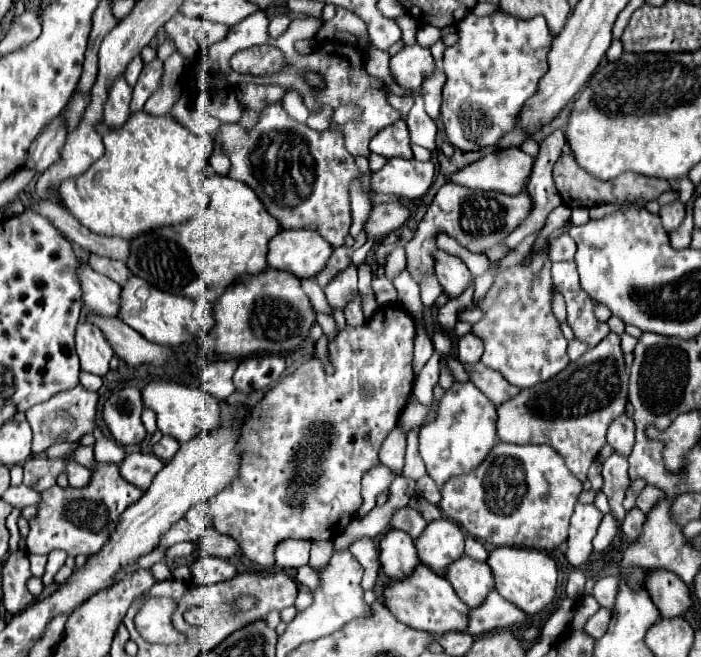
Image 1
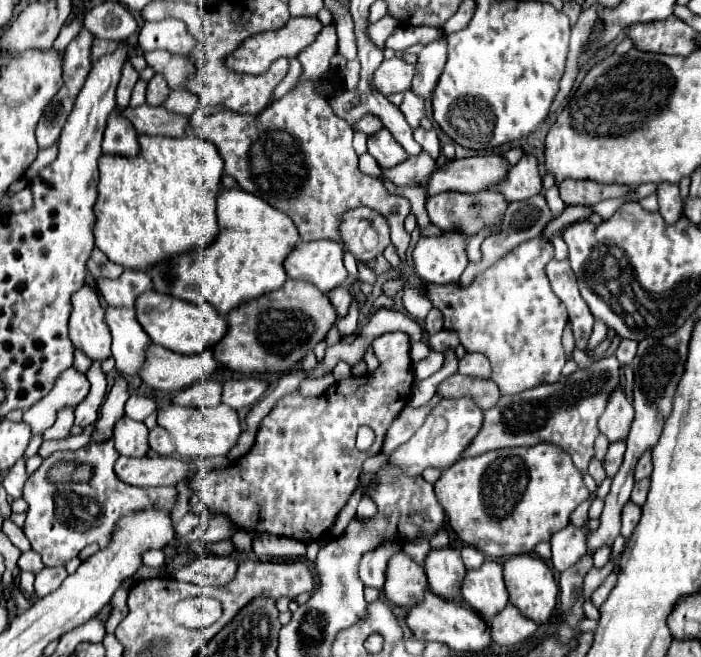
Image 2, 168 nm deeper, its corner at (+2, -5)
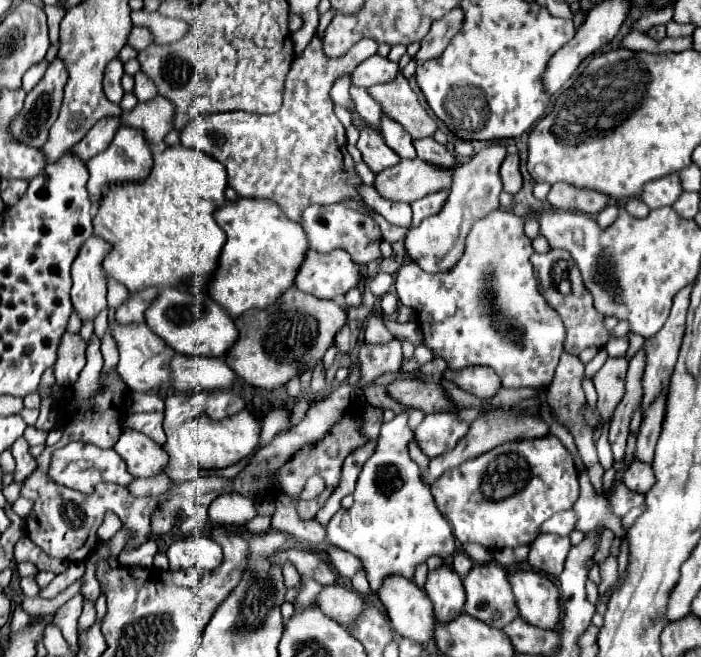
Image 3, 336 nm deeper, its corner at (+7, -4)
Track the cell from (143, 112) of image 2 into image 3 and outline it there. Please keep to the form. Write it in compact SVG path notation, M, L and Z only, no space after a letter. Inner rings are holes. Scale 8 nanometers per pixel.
M108 116L100 120L100 124L94 124L90 132L72 148L72 152L82 160L90 160L94 154L104 152L108 148L108 144L112 142L112 136L120 126L122 126L122 120L116 116Z

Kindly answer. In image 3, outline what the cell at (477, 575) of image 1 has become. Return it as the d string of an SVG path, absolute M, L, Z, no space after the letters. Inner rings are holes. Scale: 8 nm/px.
M496 562L474 564L472 570L468 572L468 576L464 578L464 588L466 588L466 604L464 604L466 614L490 624L492 628L504 628L504 624L508 624L512 618L516 618L518 612L516 612L514 594L508 584L508 574L500 564L496 564Z

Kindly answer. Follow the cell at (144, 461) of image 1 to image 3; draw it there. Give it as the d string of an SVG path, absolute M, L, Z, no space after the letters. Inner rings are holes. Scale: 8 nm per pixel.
M72 442L64 448L58 448L52 454L48 476L52 480L56 480L56 484L62 484L62 486L86 492L86 494L92 494L96 484L100 484L100 482L128 486L132 480L136 480L136 476L132 476L128 472L124 460L120 460L120 454L116 454L114 450L102 450L102 448L96 448L92 444L84 444L84 442Z

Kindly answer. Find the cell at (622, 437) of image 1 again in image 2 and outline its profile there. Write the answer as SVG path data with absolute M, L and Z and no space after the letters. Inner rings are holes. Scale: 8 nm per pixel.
M621 385L609 395L605 413L599 417L599 431L609 441L625 439L633 421L633 405L627 401Z

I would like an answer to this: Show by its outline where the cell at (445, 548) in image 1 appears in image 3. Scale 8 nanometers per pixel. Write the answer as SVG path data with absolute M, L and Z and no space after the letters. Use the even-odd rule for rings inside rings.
M442 564L436 570L428 572L428 580L424 586L428 598L434 604L434 616L440 622L454 620L464 608L464 586L460 576L456 576L450 564Z

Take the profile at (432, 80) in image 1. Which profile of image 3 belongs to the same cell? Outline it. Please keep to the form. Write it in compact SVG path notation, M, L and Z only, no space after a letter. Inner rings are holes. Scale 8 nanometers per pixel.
M454 8L454 12L448 12L448 16L436 20L432 24L428 36L424 36L424 40L420 42L420 50L414 56L416 66L422 66L424 62L428 62L432 58L438 58L444 52L444 48L448 46L452 36L460 30L462 18L464 16L462 16L460 8Z

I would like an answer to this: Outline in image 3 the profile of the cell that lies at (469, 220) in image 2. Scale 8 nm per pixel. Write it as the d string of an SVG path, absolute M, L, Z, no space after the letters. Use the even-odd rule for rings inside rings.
M440 190L440 192L434 192L434 194L428 194L416 202L412 202L412 212L414 212L414 220L412 220L412 226L418 226L424 218L428 216L434 216L442 210L446 198L448 198L450 190Z

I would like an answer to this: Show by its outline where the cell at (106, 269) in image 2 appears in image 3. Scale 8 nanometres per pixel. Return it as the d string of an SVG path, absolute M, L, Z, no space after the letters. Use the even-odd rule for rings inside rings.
M106 276L106 282L108 282L108 306L116 308L126 300L128 290L120 282L116 282L112 276Z

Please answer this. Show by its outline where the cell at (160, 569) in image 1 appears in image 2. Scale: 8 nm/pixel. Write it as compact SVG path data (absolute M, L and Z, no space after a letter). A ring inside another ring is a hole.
M149 549L145 555L143 555L143 563L147 567L161 567L165 563L165 553L161 549Z

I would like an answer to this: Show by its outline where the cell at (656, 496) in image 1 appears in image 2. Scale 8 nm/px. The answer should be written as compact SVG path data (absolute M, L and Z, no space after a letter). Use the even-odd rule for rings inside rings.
M641 479L641 481L635 483L635 487L633 487L631 501L637 503L637 505L643 505L645 499L647 499L647 493L649 493L649 479Z

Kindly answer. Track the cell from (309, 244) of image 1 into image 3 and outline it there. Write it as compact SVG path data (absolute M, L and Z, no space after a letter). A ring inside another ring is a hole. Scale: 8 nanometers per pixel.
M308 250L294 280L298 290L320 298L344 296L358 282L360 268L344 250L332 250L330 254Z

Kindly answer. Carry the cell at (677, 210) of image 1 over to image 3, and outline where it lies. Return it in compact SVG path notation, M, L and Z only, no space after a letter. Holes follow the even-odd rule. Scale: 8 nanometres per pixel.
M674 174L674 176L666 176L644 184L640 200L654 210L662 206L672 206L680 194L682 194L682 186L678 182L678 174Z

